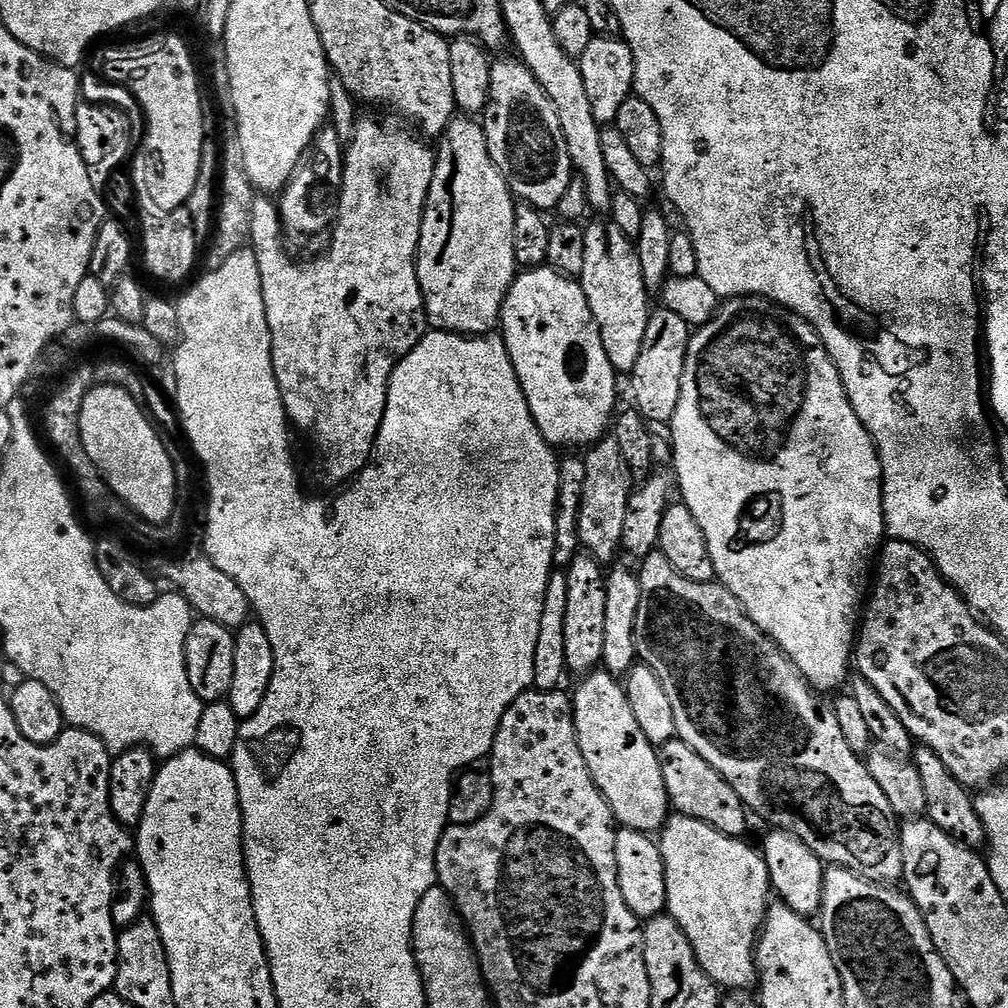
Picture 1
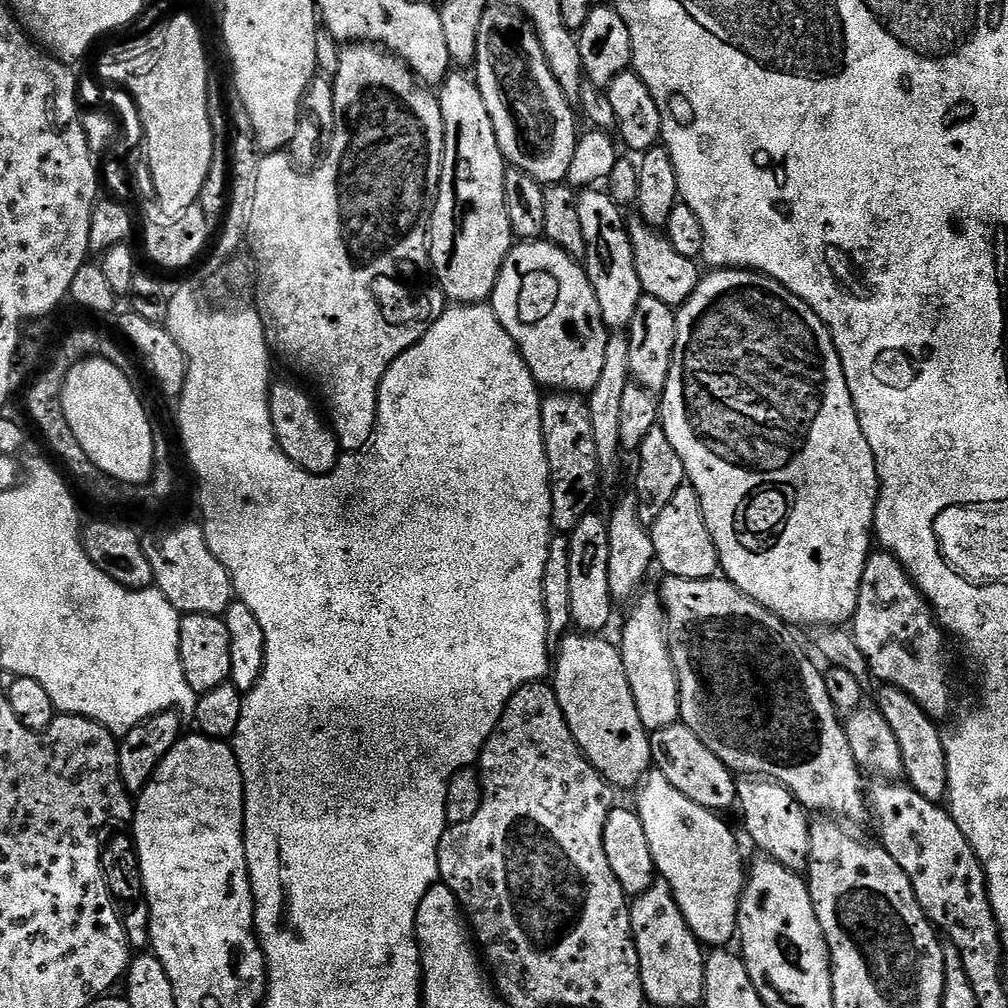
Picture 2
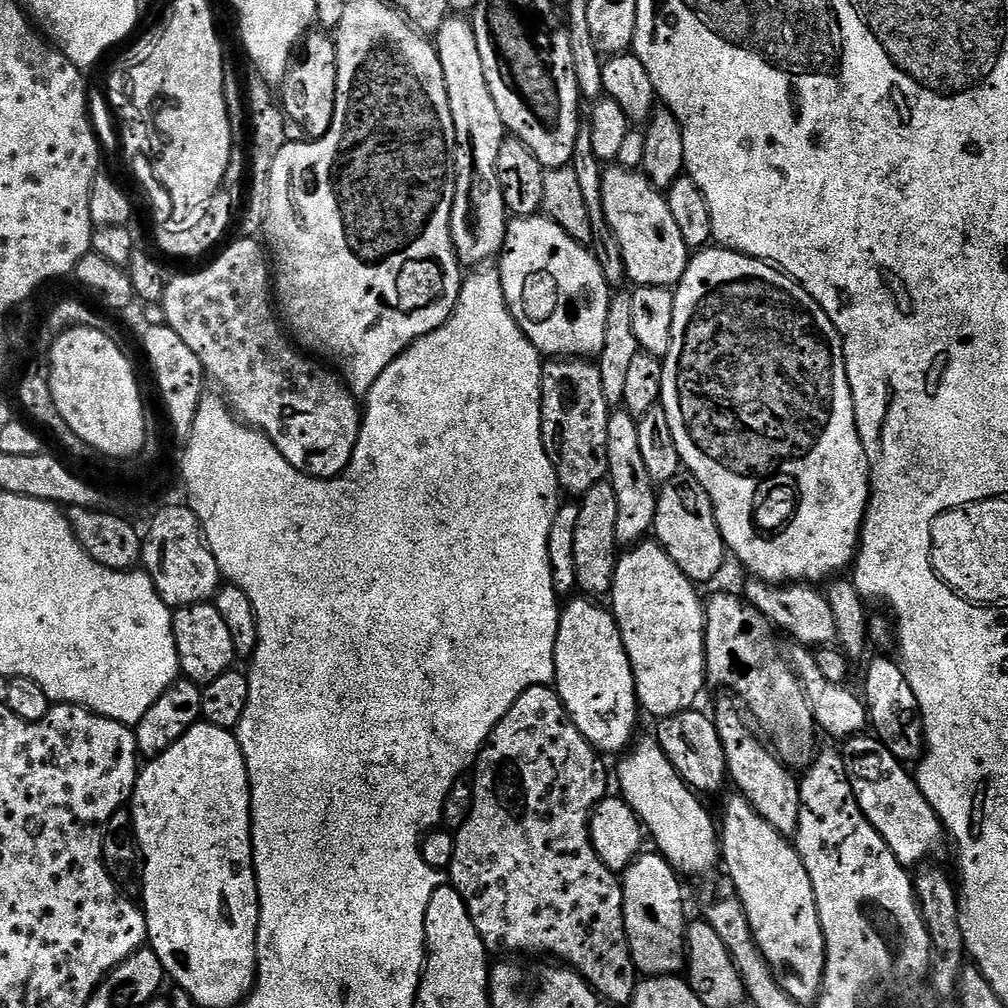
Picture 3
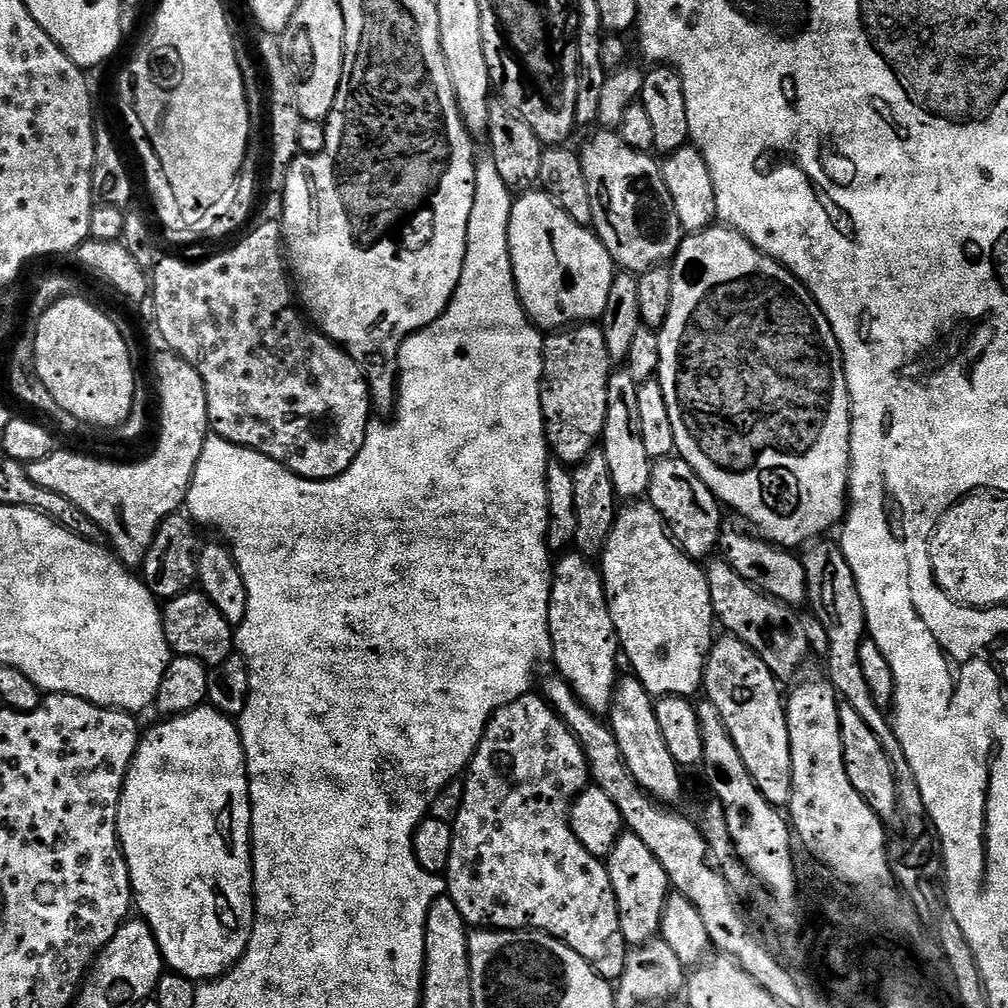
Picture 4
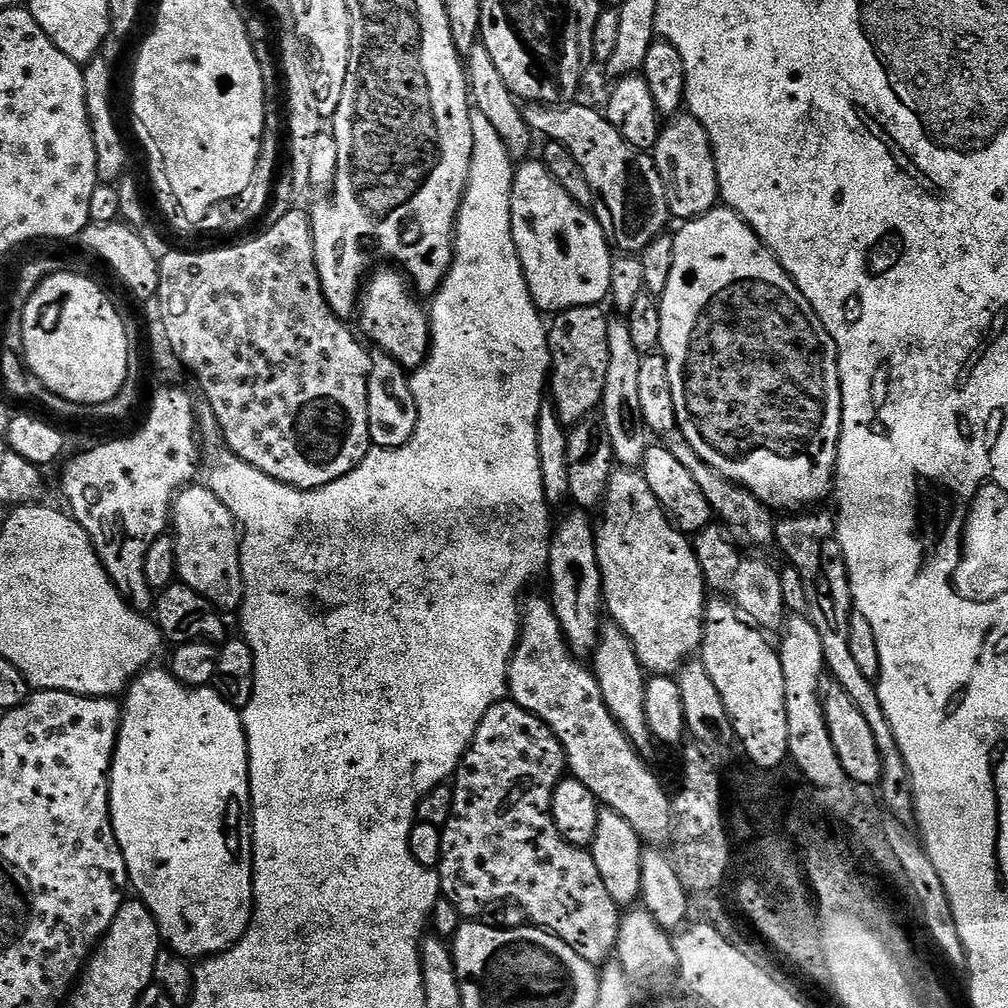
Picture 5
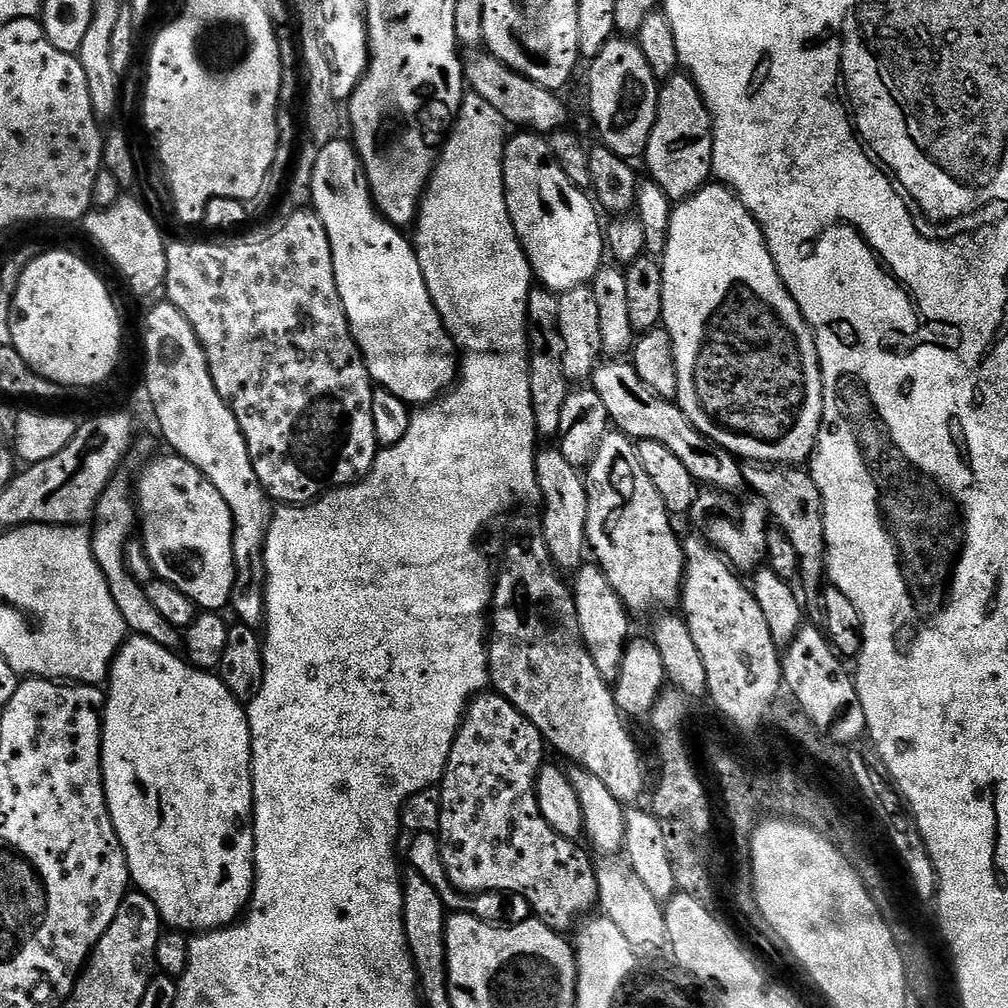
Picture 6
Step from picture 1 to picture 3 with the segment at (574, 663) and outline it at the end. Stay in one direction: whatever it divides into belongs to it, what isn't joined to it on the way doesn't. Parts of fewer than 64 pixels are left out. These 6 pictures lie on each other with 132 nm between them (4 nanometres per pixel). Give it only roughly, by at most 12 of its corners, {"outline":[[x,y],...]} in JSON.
{"outline":[[607,482],[579,501],[576,587],[611,593],[618,498]]}

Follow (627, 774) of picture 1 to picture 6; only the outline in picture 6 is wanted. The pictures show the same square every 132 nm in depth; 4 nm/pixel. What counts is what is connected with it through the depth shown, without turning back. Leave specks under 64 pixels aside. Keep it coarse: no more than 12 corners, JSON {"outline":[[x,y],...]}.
{"outline":[[555,448],[536,457],[542,535],[561,573],[585,563],[588,485]]}

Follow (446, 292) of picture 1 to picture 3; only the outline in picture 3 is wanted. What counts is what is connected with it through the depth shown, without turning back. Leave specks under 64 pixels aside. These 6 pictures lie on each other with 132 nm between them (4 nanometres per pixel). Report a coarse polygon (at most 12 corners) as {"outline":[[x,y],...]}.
{"outline":[[464,18],[434,33],[456,135],[461,265],[503,253],[506,129]]}

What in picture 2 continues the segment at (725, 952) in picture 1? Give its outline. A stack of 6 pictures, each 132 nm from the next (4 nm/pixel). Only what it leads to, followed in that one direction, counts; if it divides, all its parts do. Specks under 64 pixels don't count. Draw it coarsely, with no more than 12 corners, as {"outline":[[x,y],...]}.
{"outline":[[662,773],[635,793],[657,873],[704,946],[738,932],[746,860]]}

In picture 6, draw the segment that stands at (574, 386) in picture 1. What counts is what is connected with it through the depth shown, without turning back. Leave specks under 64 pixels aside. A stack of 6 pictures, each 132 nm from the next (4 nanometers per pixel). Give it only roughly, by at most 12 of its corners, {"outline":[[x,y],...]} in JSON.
{"outline":[[543,135],[504,145],[504,193],[535,279],[591,285],[597,205]]}

